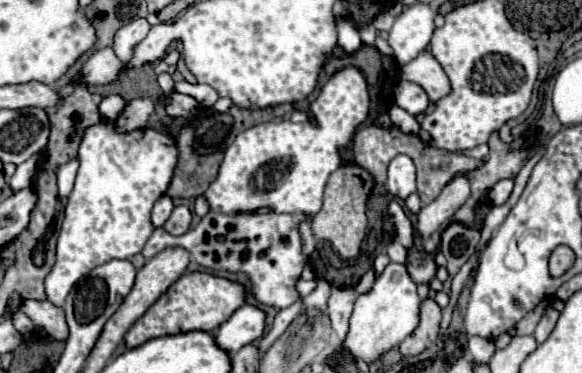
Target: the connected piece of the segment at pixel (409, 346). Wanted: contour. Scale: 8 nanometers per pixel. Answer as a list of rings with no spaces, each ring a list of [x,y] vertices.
[[[426,299],[420,309],[420,325],[398,345],[400,353],[404,357],[412,357],[430,347],[430,343],[434,343],[440,333],[440,319],[442,309],[438,307],[438,303],[434,299]]]

